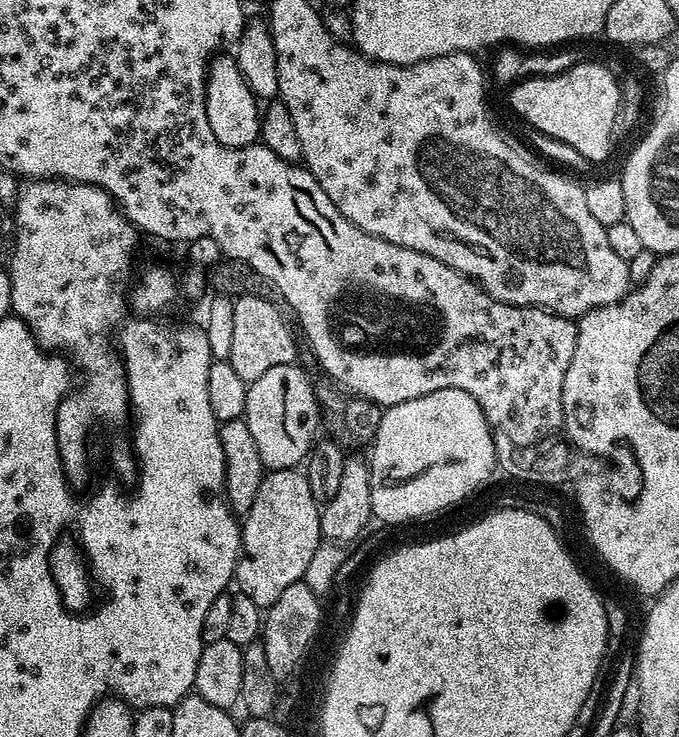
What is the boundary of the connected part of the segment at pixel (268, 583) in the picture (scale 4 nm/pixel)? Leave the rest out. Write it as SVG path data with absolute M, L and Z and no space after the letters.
M277 468L264 477L254 498L254 506L246 509L242 520L240 546L242 555L236 561L235 583L250 602L262 610L278 602L278 594L286 586L301 583L310 558L322 543L320 535L321 505L310 494L310 482L303 471L296 468Z

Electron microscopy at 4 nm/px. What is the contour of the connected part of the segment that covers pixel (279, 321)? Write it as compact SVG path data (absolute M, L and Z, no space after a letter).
M241 296L234 303L234 342L230 346L228 361L234 366L238 378L251 382L262 378L274 366L293 363L296 357L296 340L284 321L284 316L262 296Z

